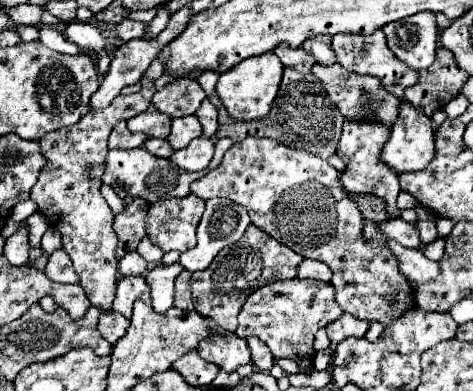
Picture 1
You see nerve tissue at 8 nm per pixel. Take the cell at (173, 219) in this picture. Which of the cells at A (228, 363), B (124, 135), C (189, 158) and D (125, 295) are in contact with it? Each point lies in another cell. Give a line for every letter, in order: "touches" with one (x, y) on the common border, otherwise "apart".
A: apart
B: apart
C: apart
D: apart

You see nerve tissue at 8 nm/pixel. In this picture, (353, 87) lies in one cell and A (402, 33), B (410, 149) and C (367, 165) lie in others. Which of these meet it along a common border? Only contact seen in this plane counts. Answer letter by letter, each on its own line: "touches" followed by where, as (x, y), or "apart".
A: apart
B: touches (398, 113)
C: touches (369, 122)

